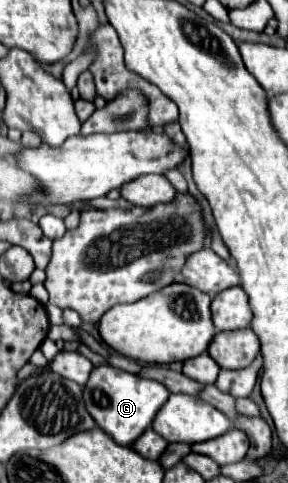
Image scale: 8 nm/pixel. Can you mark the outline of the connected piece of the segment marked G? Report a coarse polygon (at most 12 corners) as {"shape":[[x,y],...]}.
{"shape":[[111,365],[83,399],[95,423],[131,447],[169,391]]}

